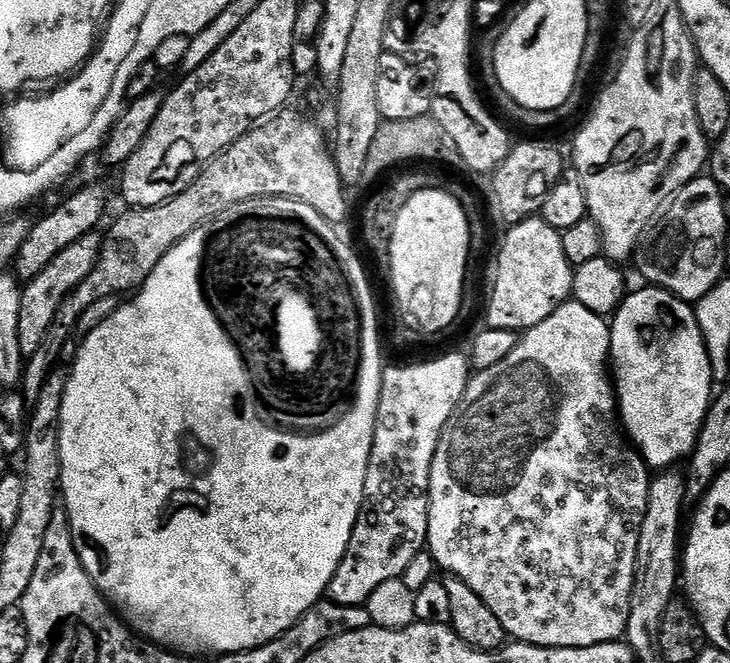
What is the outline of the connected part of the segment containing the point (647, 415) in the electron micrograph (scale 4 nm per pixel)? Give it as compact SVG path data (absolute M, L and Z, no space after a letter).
M643 286L637 292L629 291L624 297L624 301L620 303L614 315L610 320L612 329L612 350L610 353L610 364L614 369L614 391L618 401L618 420L622 425L623 431L626 433L627 439L631 441L637 452L639 452L644 463L652 470L668 470L676 466L680 460L687 461L692 451L696 448L696 439L700 433L700 427L704 424L704 419L708 413L708 408L712 405L714 399L714 391L712 392L712 380L714 381L714 373L712 371L712 363L708 358L704 339L702 338L702 330L696 321L696 314L693 305L687 300L680 300L672 292L668 292L665 288L657 288L655 286Z

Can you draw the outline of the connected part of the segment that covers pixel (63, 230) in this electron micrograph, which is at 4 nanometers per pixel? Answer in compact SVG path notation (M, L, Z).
M88 184L85 188L70 193L53 212L46 213L41 220L37 219L33 223L30 234L26 234L26 242L22 242L14 261L16 279L27 282L42 274L42 270L46 270L46 266L54 262L54 257L62 254L62 250L66 250L66 246L78 242L82 234L90 234L101 227L100 219L103 218L107 208L108 192L100 184Z

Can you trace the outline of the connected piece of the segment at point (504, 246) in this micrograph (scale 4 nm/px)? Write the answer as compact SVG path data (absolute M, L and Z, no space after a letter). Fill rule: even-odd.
M543 218L524 220L507 229L496 256L496 281L488 300L487 327L523 334L546 322L554 310L569 303L574 265L562 250L562 238Z

